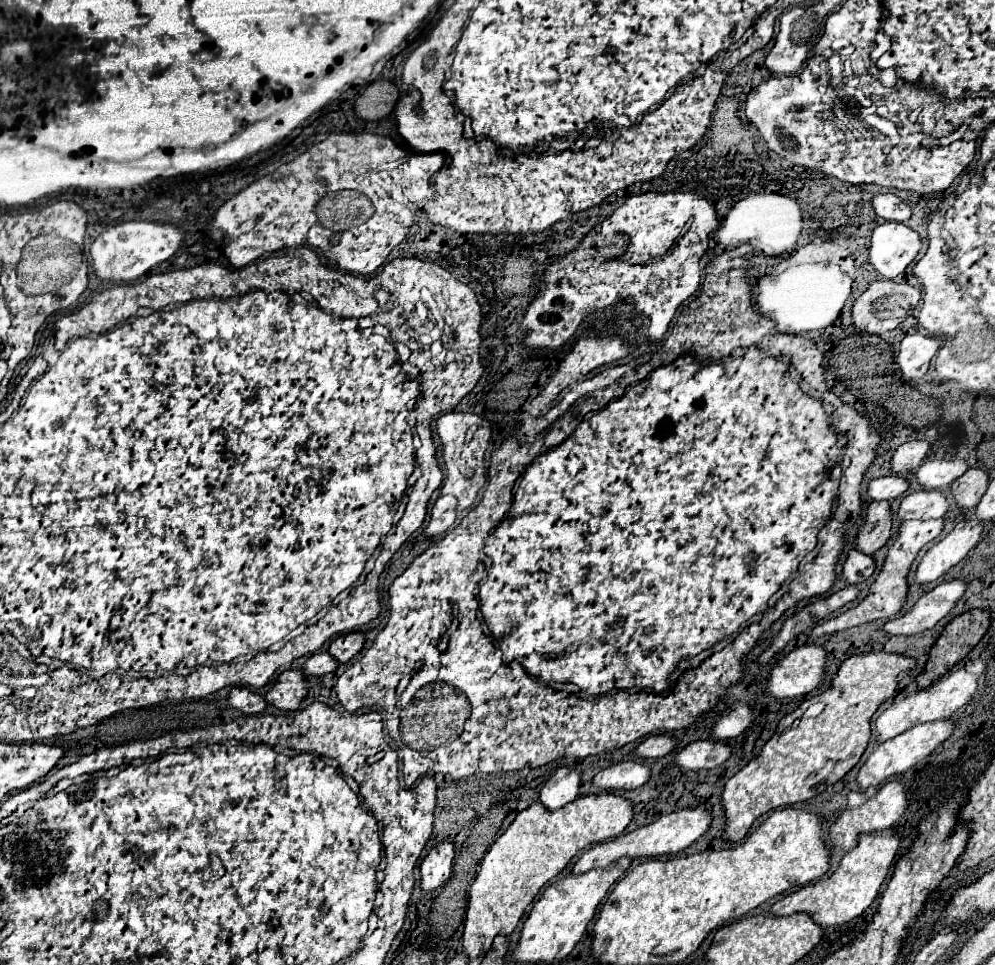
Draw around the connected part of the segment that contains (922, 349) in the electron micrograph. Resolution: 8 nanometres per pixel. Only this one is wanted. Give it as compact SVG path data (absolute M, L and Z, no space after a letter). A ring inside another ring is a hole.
M907 334L901 342L901 350L897 354L897 364L903 372L904 380L917 380L929 370L931 358L937 354L943 344L941 336L925 336L925 334Z

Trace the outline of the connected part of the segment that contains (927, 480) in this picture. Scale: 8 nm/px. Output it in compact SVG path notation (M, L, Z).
M927 460L923 462L915 476L921 488L925 490L941 490L945 486L949 486L951 482L955 482L959 476L963 476L967 472L967 468L979 468L979 466L971 466L965 460Z

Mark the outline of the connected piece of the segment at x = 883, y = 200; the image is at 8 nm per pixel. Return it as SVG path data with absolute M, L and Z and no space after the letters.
M877 194L873 198L873 208L877 216L889 222L905 222L911 218L911 208L895 194Z

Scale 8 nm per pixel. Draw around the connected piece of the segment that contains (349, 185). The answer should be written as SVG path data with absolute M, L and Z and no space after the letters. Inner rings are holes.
M368 132L331 134L293 162L279 166L277 172L253 182L233 200L225 202L217 210L211 226L221 232L225 256L235 268L247 266L249 262L281 248L307 244L337 262L341 270L373 274L385 262L389 252L407 236L417 204L421 200L432 199L429 178L443 166L443 162L445 156L441 152L413 154L399 148L385 136ZM341 190L363 192L375 206L373 218L365 220L365 224L349 228L349 232L319 232L315 226L317 204L325 198L325 194L335 194Z

